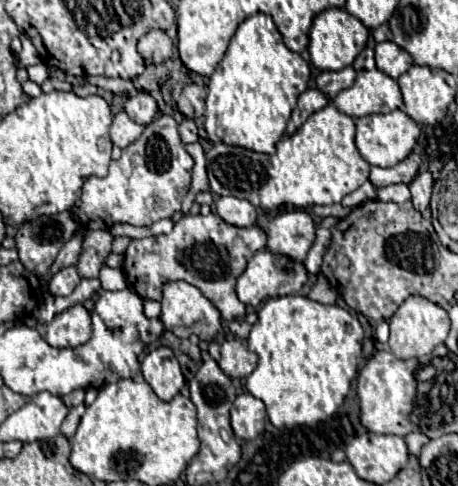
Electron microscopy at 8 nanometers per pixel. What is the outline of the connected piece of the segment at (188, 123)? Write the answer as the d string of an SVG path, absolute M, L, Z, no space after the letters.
M184 118L182 124L178 126L178 132L180 132L180 138L184 144L198 142L198 130L196 130L196 122L192 118Z

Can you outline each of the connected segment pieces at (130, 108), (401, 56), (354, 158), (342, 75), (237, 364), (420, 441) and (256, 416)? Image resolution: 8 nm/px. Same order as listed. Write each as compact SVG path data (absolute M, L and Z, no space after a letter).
M138 92L136 96L130 96L126 100L124 112L138 124L150 124L158 114L158 106L148 92Z
M380 42L376 44L376 66L380 72L388 74L390 78L398 78L412 66L412 56L394 42Z
M334 104L314 112L302 128L294 134L286 134L278 142L274 156L262 158L262 154L246 148L214 144L206 152L210 188L218 196L236 196L252 202L258 208L278 208L290 204L296 208L308 208L314 204L338 204L342 196L354 192L368 180L370 164L360 156L354 144L354 120Z
M346 66L338 72L322 72L316 78L316 88L320 88L330 100L344 88L350 88L350 84L354 84L354 76L356 70L352 66Z
M238 338L222 342L222 358L220 368L230 378L246 378L256 368L258 356L246 348L246 344Z
M408 434L404 440L406 440L408 448L410 448L410 454L414 454L414 456L418 456L422 446L428 444L428 436L424 436L424 434Z
M240 394L230 410L232 430L240 440L254 440L266 422L264 402L252 394Z

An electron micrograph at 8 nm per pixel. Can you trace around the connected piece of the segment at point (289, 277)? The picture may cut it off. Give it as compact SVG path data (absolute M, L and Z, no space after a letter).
M264 248L264 250L258 250L250 258L244 274L238 278L236 292L244 304L260 306L268 298L300 292L306 286L306 282L308 282L308 272L306 272L304 264L298 264L296 260L290 260L290 256L278 256L278 254Z

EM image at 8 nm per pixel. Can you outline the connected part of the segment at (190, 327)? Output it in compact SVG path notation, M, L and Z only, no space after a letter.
M166 282L162 286L162 312L160 312L160 322L164 324L164 328L172 334L176 334L178 338L186 340L190 338L192 334L198 336L200 340L206 340L206 342L212 342L218 332L222 330L222 318L220 318L220 312L214 308L214 304L202 296L202 292L192 286L192 284L186 284L186 282Z

